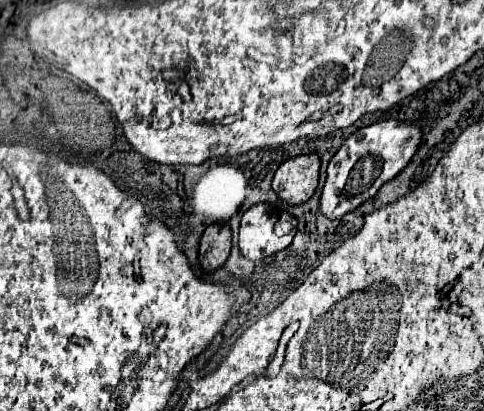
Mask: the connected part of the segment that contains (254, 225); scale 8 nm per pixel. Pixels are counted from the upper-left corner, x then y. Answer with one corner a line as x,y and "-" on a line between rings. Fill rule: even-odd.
258,203
252,205
240,225
240,251
246,259
258,261
264,257
286,249
292,243
292,237
276,237
274,225
278,221
278,215
270,211
270,203

